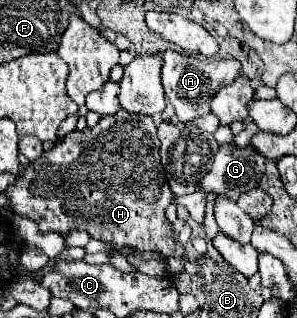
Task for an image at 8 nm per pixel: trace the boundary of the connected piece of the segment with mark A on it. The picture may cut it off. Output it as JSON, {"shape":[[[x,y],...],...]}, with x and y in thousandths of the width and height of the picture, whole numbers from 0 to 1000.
{"shape":[[[566,154],[545,186],[545,267],[559,286],[559,311],[586,330],[593,362],[613,387],[633,387],[653,368],[700,355],[700,324],[714,299],[727,299],[727,286],[741,286],[754,267],[781,261],[808,236],[808,198],[795,186],[680,186],[579,154]]]}

